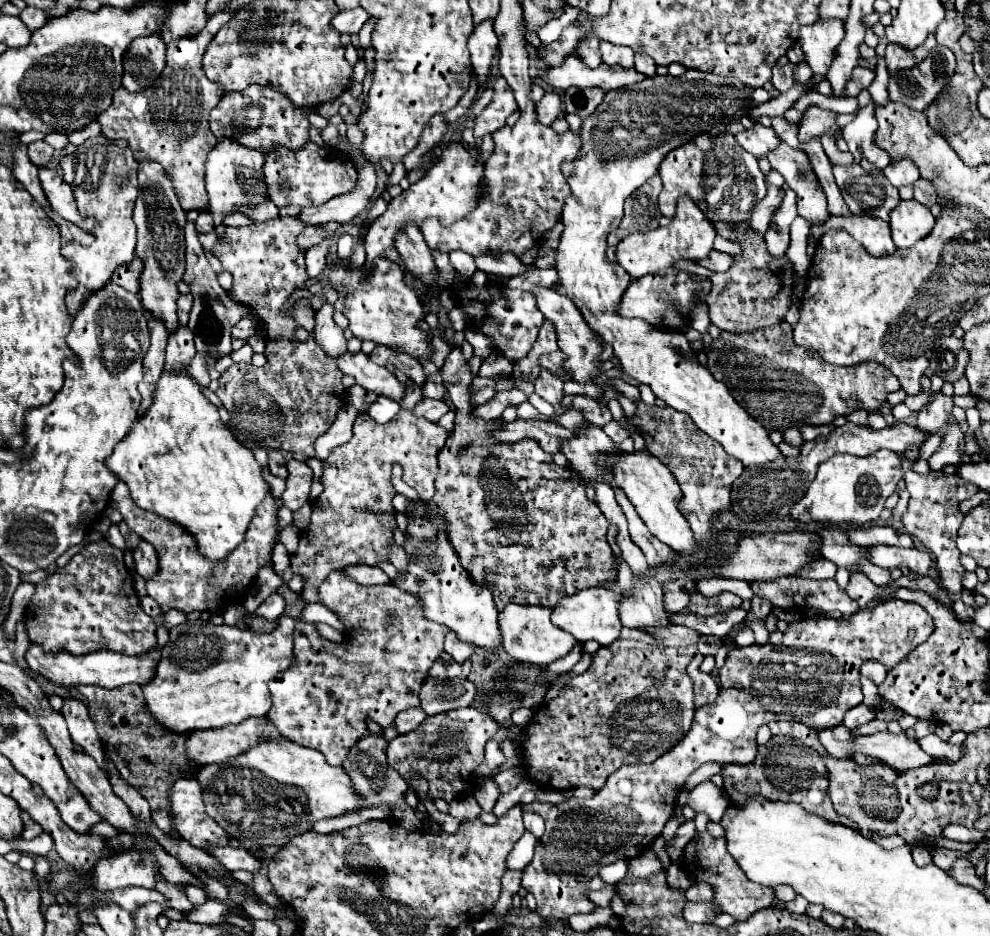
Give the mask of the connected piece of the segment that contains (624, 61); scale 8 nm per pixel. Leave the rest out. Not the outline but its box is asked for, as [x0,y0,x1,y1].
[600,41,634,69]

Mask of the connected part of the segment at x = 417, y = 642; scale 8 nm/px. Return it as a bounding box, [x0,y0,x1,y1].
[266,569,448,765]

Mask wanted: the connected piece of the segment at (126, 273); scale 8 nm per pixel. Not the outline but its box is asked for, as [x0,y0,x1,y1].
[112,259,142,293]

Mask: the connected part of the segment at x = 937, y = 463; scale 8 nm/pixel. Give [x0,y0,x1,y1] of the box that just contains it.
[928,423,964,471]

